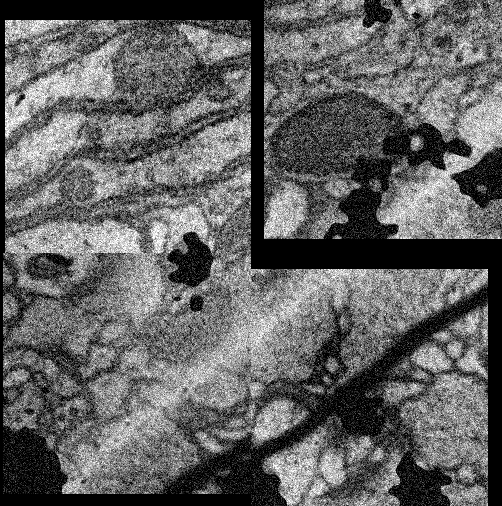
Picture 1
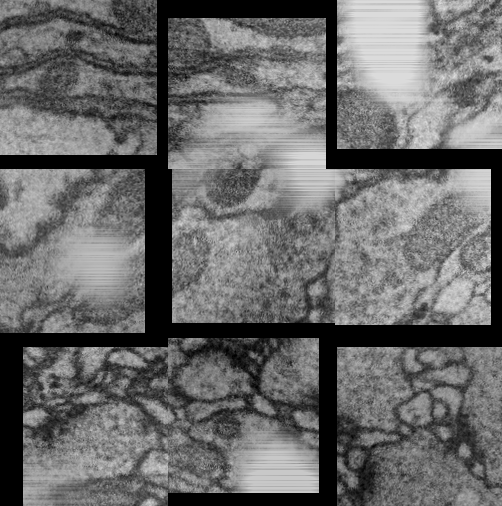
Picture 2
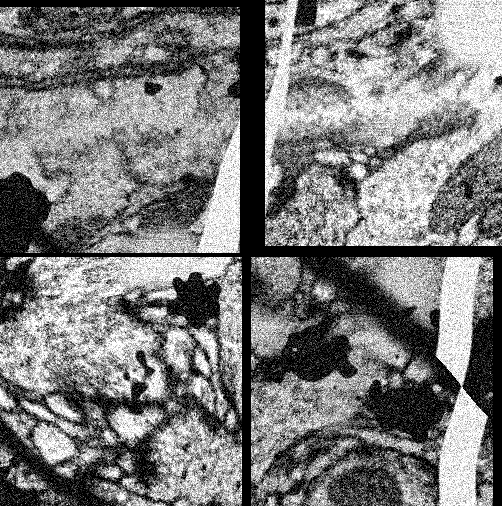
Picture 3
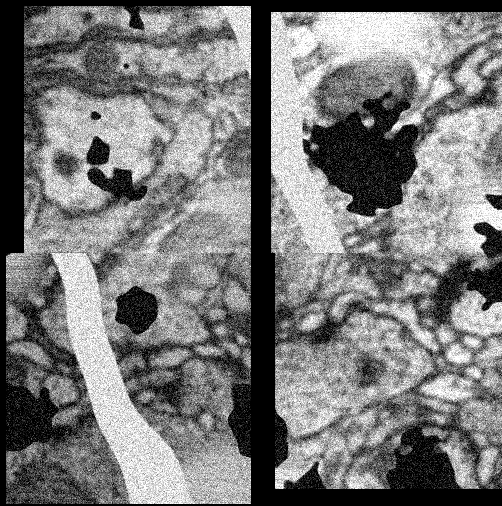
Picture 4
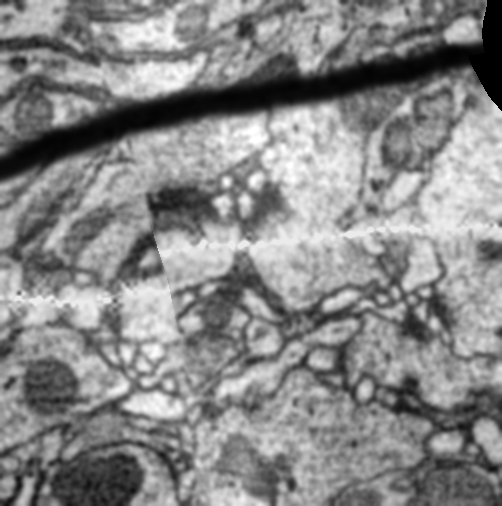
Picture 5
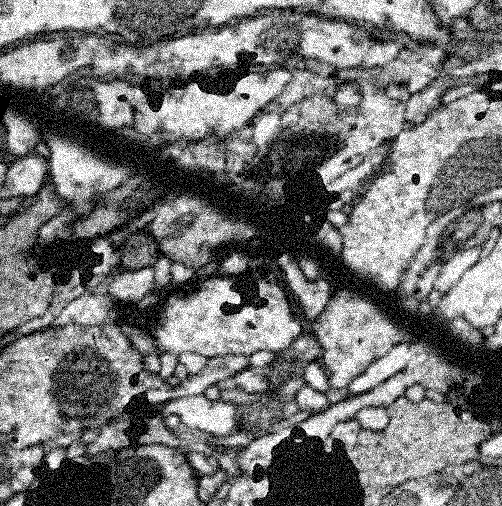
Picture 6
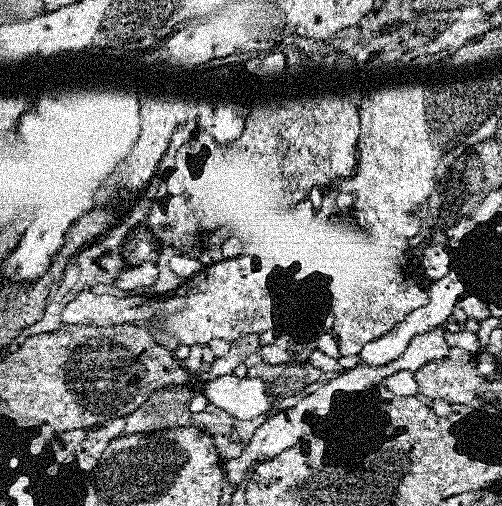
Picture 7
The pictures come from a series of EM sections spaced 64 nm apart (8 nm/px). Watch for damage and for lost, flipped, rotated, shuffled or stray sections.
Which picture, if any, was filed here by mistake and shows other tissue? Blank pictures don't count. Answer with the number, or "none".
none

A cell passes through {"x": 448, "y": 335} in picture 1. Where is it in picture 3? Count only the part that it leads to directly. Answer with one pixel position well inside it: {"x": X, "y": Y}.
{"x": 209, "y": 342}

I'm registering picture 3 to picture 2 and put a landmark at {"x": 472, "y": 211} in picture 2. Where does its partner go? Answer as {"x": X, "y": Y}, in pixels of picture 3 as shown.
{"x": 498, "y": 169}

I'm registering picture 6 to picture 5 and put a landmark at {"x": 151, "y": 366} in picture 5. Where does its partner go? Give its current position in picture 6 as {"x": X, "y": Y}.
{"x": 190, "y": 375}

